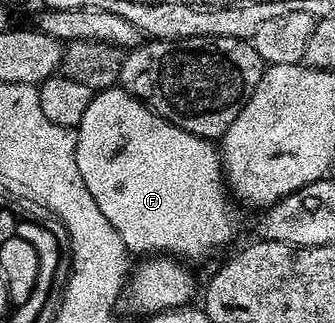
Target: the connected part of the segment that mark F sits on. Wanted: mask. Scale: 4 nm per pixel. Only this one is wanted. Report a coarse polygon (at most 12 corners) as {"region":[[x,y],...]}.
{"region":[[126,90],[75,136],[132,255],[203,258],[235,234],[221,162]]}

